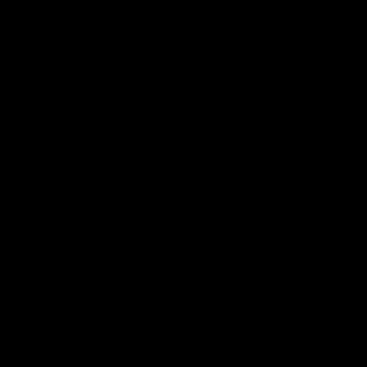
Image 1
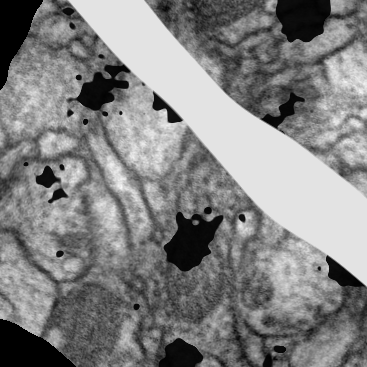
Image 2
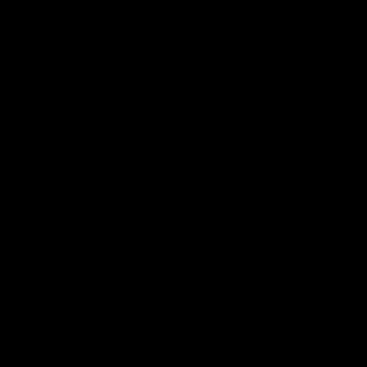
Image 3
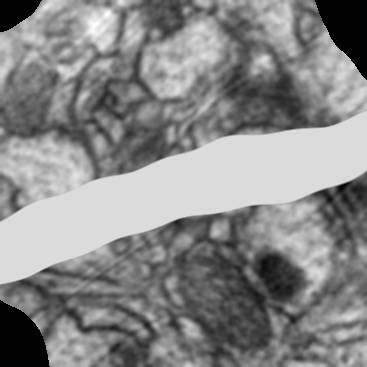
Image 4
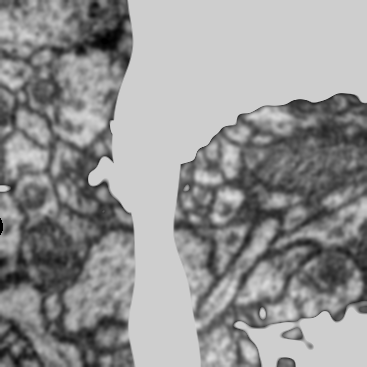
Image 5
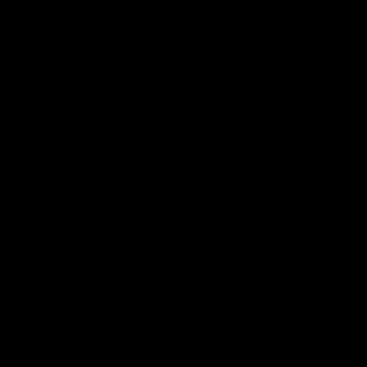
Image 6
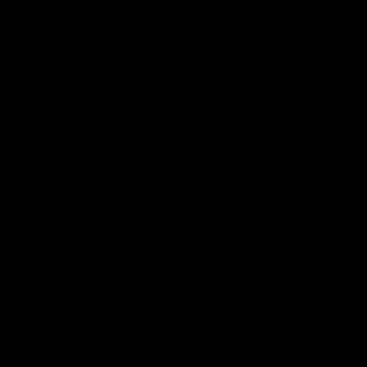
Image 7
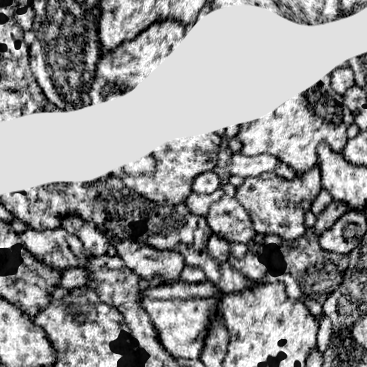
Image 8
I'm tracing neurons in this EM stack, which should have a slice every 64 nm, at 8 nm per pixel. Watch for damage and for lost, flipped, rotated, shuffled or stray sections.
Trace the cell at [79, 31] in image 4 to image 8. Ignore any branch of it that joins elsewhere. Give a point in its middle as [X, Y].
[354, 188]

